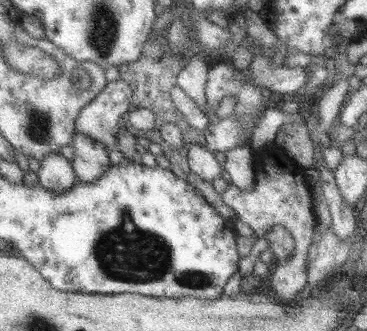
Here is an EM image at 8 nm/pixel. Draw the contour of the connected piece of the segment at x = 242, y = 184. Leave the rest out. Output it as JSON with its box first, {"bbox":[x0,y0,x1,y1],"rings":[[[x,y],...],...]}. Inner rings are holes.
{"bbox":[221,145,255,190],"rings":[[[241,145],[224,152],[225,161],[221,165],[231,179],[231,188],[251,190],[255,186],[255,166],[253,150],[249,145]]]}

